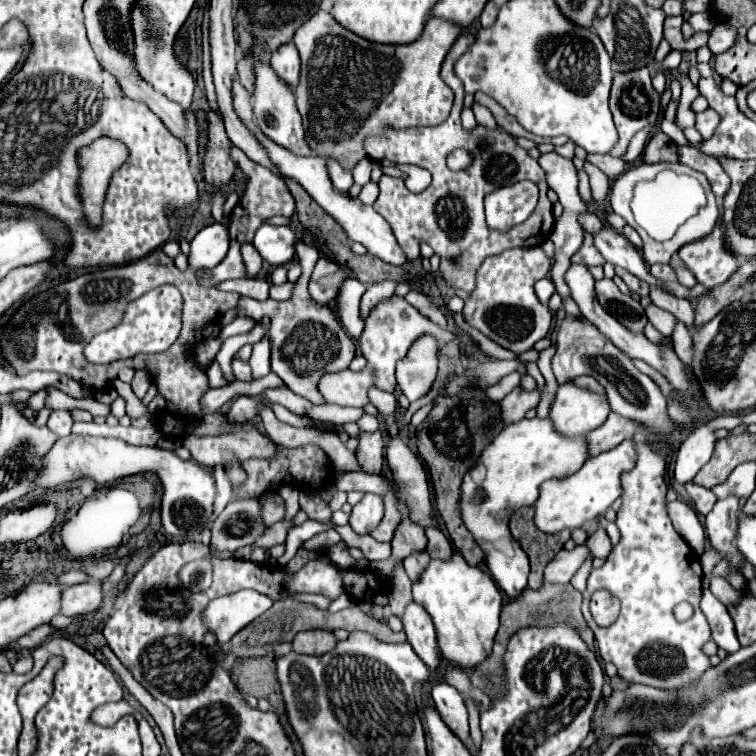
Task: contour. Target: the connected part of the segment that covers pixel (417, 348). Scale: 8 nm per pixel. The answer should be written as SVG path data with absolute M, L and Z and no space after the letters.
M420 336L396 366L396 380L410 402L424 398L438 374L438 346L432 336Z

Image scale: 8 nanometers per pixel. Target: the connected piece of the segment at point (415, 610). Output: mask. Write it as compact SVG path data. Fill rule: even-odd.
M412 600L402 614L402 622L414 652L424 660L424 664L428 664L432 670L438 670L440 658L436 652L436 630L430 614L426 614L424 608Z

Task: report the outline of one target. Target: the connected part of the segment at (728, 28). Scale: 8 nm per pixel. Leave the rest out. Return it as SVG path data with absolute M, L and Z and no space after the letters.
M718 21L714 30L710 32L710 38L708 38L708 48L714 52L714 54L722 54L730 48L730 44L734 44L736 40L737 31L729 23Z

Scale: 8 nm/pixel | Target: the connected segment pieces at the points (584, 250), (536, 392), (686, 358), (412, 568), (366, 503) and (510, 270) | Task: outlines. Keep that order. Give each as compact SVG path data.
M586 234L582 248L572 256L571 262L572 264L586 264L586 266L604 266L606 260L604 260L602 254L594 248L592 236Z
M516 386L500 404L502 404L502 418L506 420L506 424L518 422L524 418L524 414L530 408L536 408L538 402L542 398L542 390L534 388L534 390L524 390L520 386Z
M682 322L676 324L672 340L674 340L674 352L688 366L692 356L694 356L694 342L692 342L692 334L686 330L686 326Z
M418 550L418 552L412 552L410 556L404 558L404 568L410 576L410 580L416 580L420 576L420 572L426 568L430 556L424 552L424 550Z
M366 494L350 514L350 526L358 534L368 534L374 530L384 516L384 500L376 494Z
M540 246L510 248L502 254L488 256L478 270L476 290L464 306L464 320L514 354L530 350L540 338L548 334L552 324L550 310L542 306L534 294L534 284L548 276L550 266L552 260Z

